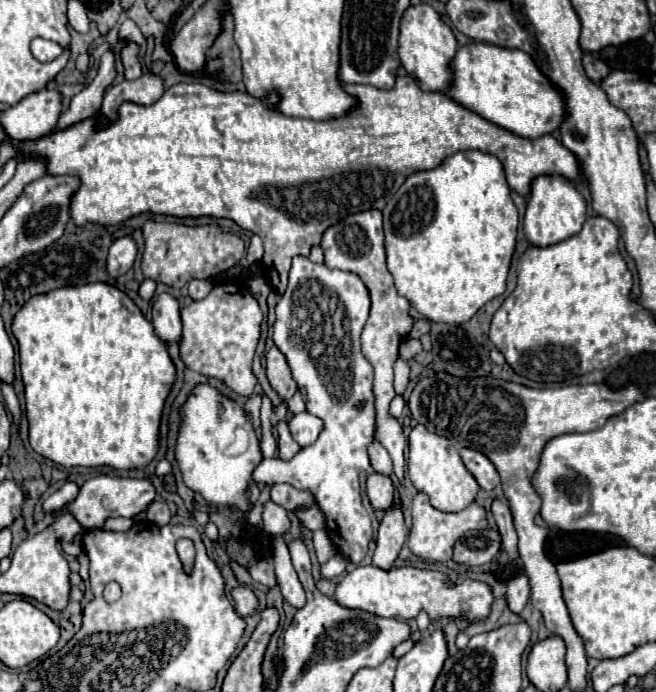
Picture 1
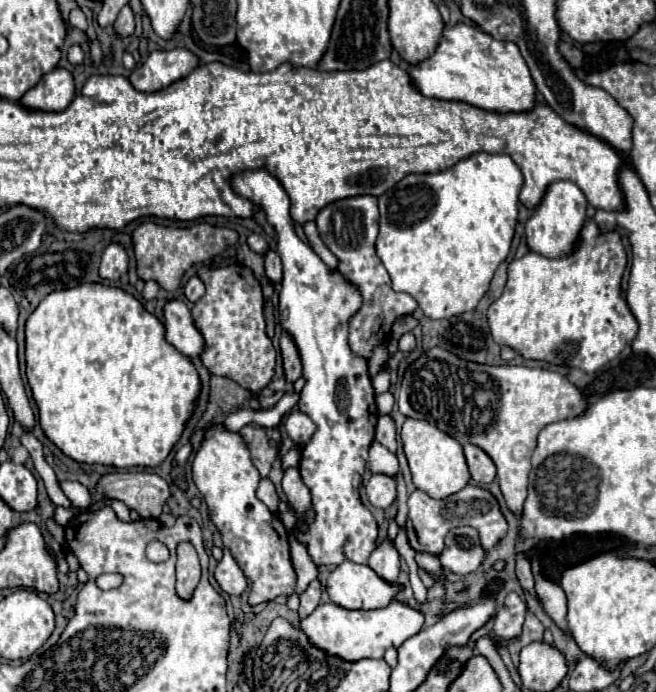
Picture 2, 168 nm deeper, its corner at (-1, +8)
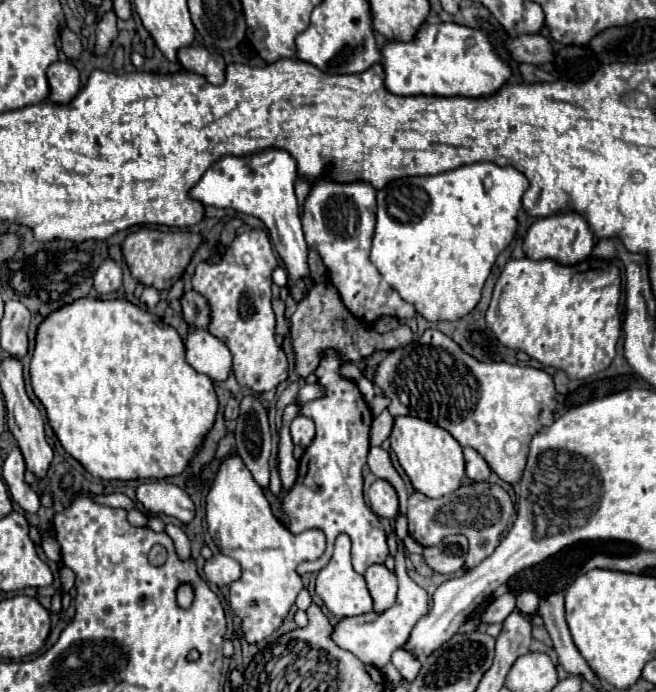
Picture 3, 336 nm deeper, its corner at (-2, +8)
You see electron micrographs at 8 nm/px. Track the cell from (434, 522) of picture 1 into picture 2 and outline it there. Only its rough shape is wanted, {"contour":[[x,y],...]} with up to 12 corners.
{"contour":[[466,485],[436,501],[408,497],[410,545],[442,553],[446,533],[478,529],[492,549],[508,531],[494,495]]}

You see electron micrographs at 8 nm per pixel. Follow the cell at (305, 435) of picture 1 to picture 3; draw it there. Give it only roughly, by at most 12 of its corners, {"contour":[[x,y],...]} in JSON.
{"contour":[[309,417],[291,423],[293,443],[309,447],[315,437],[315,423]]}

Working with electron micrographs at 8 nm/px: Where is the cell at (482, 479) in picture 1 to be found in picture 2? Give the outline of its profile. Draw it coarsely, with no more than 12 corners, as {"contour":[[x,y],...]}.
{"contour":[[464,443],[470,475],[476,483],[492,483],[496,465],[480,447]]}

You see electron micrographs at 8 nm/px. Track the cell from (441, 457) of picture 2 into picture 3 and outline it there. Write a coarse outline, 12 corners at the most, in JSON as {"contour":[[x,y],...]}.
{"contour":[[395,417],[389,441],[419,493],[453,493],[461,445],[439,425]]}

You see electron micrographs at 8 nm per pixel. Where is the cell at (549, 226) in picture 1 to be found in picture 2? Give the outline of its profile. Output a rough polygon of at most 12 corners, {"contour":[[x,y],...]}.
{"contour":[[552,181],[526,223],[528,249],[572,253],[588,201]]}

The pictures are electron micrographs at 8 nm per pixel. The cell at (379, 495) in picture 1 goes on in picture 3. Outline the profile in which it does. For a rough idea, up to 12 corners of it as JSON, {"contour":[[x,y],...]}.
{"contour":[[377,479],[367,497],[373,513],[385,519],[399,513],[397,493]]}

